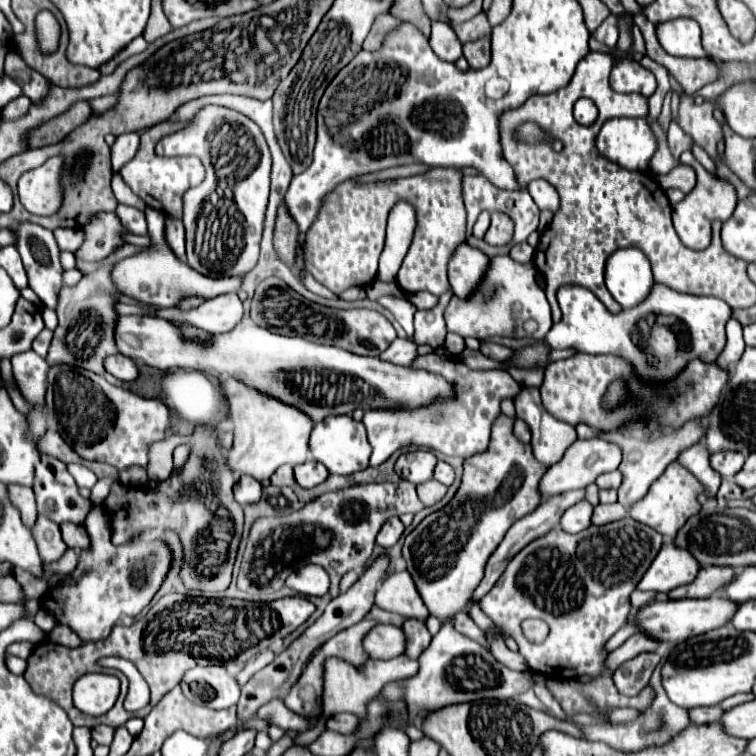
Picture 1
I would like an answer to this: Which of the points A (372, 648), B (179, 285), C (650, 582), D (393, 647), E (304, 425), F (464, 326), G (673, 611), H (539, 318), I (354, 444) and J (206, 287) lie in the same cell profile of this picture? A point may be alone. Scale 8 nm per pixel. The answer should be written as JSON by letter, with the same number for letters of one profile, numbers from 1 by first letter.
{"A":1,"B":2,"C":3,"D":1,"E":4,"F":5,"G":6,"H":5,"I":7,"J":2}

